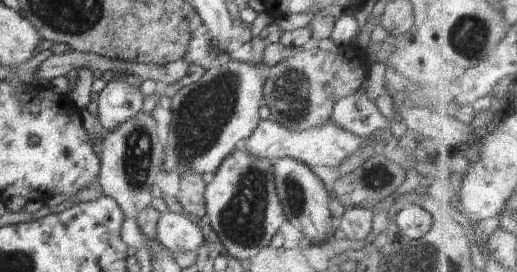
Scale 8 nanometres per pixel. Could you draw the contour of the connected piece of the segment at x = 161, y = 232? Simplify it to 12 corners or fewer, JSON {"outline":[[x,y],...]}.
{"outline":[[161,212],[157,240],[170,252],[198,249],[204,235],[188,217]]}

